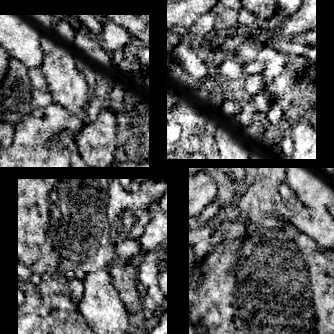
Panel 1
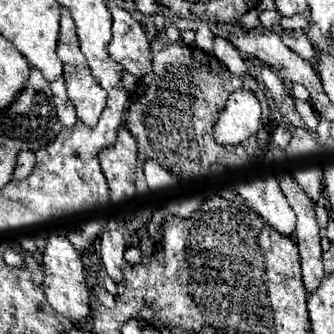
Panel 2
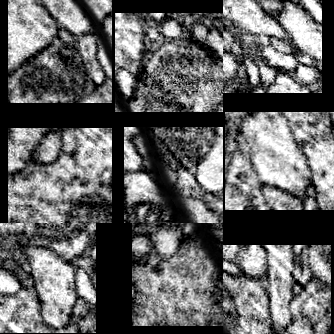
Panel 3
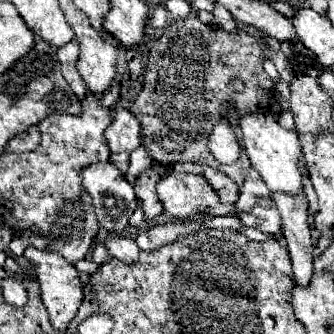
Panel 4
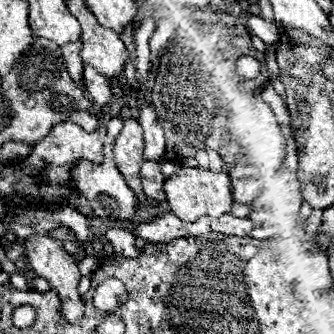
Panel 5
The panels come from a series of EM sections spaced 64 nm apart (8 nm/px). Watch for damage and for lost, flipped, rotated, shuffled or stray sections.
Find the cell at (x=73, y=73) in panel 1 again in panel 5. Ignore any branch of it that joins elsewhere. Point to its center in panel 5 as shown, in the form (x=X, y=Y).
(x=104, y=49)

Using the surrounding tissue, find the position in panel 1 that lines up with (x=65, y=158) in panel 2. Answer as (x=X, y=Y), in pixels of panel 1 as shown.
(x=44, y=134)

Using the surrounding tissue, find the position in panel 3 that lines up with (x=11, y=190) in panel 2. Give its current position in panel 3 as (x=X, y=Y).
(x=34, y=175)

